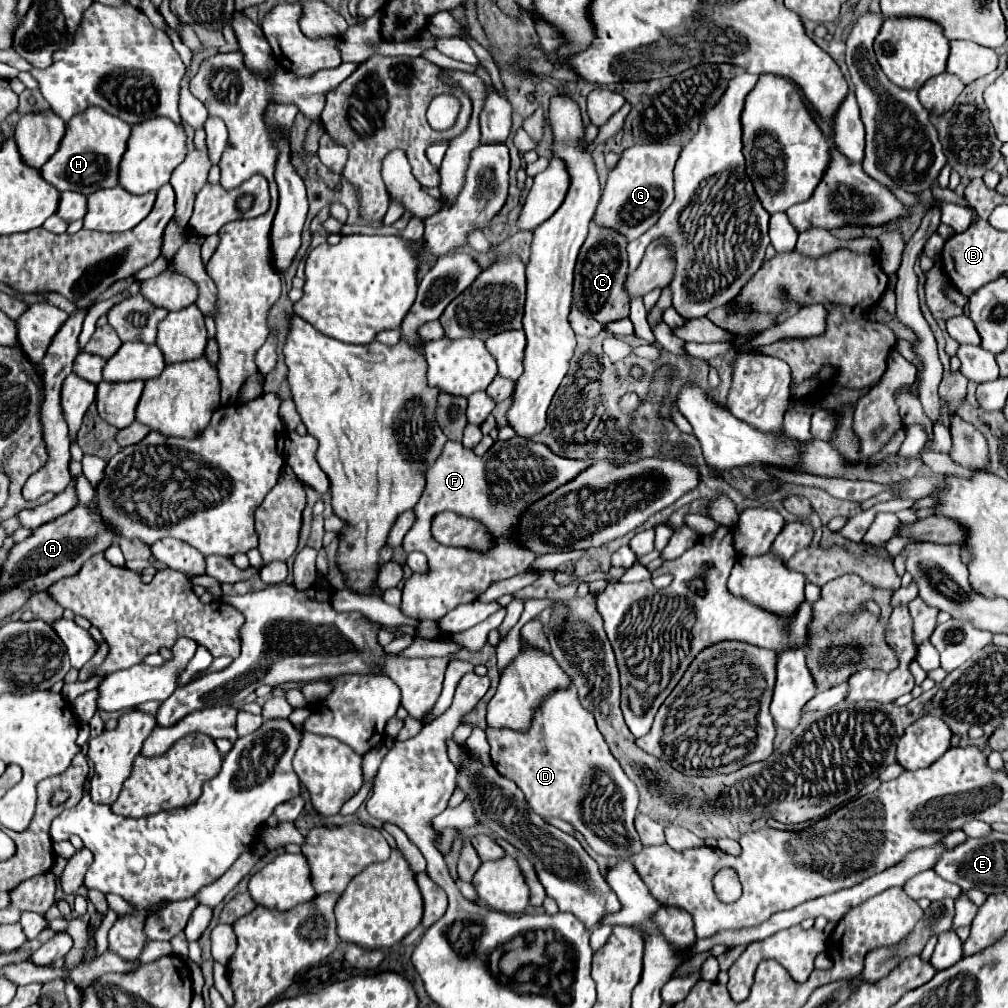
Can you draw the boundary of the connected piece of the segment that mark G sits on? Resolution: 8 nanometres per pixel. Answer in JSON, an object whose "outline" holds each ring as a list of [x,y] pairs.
{"outline":[[[638,144],[622,152],[620,162],[608,174],[608,182],[596,208],[596,222],[608,226],[628,240],[644,234],[674,200],[674,164],[682,146],[678,144]]]}

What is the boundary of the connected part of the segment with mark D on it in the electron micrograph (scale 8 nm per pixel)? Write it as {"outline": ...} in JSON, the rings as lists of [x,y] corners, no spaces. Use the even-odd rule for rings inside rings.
{"outline":[[[570,684],[568,690],[560,690],[560,694],[552,694],[548,702],[536,712],[536,722],[528,734],[492,734],[486,728],[488,742],[492,746],[492,762],[494,768],[508,780],[512,780],[526,796],[526,802],[532,812],[540,816],[556,816],[566,820],[580,832],[588,846],[600,856],[612,856],[616,860],[632,860],[644,846],[634,828],[634,816],[638,806],[638,790],[634,782],[624,774],[620,762],[612,756],[604,736],[600,734],[594,716],[580,706],[576,698],[576,688]]]}

